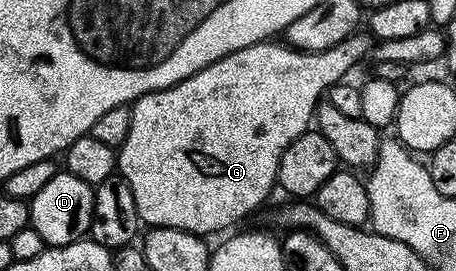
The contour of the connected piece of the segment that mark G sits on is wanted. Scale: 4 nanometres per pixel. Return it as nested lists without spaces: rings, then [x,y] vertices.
[[[357,32],[352,38],[346,38],[346,40],[341,44],[337,44],[333,48],[329,48],[328,50],[322,50],[321,52],[305,52],[304,50],[295,50],[293,47],[286,45],[279,40],[254,42],[254,44],[249,48],[241,48],[237,52],[233,52],[229,56],[225,56],[221,60],[217,60],[213,64],[209,64],[207,67],[205,67],[205,69],[198,70],[198,72],[196,72],[193,76],[189,76],[185,80],[181,80],[177,84],[173,84],[169,88],[165,88],[164,90],[151,90],[145,96],[136,98],[133,105],[131,106],[131,123],[129,124],[129,136],[125,136],[125,144],[123,146],[118,147],[117,150],[117,170],[118,173],[123,175],[123,179],[126,180],[126,182],[129,184],[130,190],[133,191],[133,200],[137,200],[137,212],[139,213],[140,223],[146,224],[148,227],[151,228],[157,226],[168,226],[169,228],[177,228],[178,230],[188,230],[190,234],[198,234],[200,236],[212,236],[211,234],[217,233],[218,230],[228,229],[227,231],[230,231],[232,228],[235,228],[230,228],[230,226],[235,226],[238,224],[239,221],[242,220],[242,218],[249,217],[250,214],[253,213],[254,210],[257,209],[258,206],[261,205],[262,202],[270,196],[271,189],[273,191],[276,189],[279,180],[279,165],[281,164],[281,156],[285,156],[285,148],[289,148],[289,144],[293,144],[293,140],[297,140],[297,136],[301,136],[302,134],[307,133],[309,127],[312,125],[315,116],[315,108],[319,105],[321,99],[324,97],[325,91],[330,87],[336,86],[337,83],[344,81],[344,79],[348,77],[347,73],[349,73],[350,70],[353,69],[354,66],[357,65],[358,62],[366,56],[366,54],[368,57],[368,55],[372,53],[372,39],[368,37],[366,33],[364,34],[365,35],[363,35],[363,32]]]

